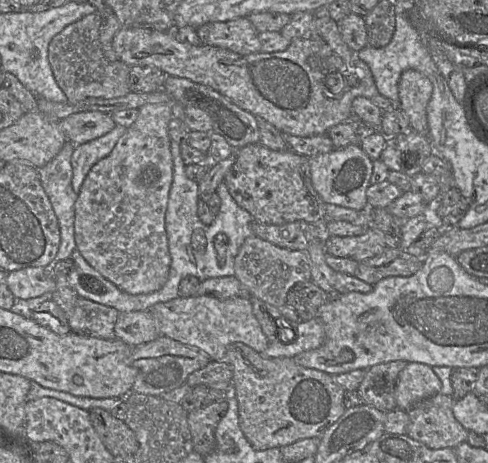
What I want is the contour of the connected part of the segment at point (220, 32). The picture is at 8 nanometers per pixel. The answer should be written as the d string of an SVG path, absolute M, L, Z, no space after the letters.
M247 17L206 23L196 28L203 45L220 47L240 55L261 52L258 31Z

